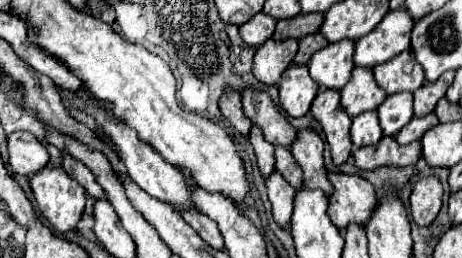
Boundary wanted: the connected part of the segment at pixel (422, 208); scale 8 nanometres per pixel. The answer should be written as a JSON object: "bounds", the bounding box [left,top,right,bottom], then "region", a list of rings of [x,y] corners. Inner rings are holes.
{"bounds":[410,175,442,227],"region":[[[434,175],[424,177],[414,185],[410,195],[410,213],[420,227],[426,227],[436,219],[442,207],[442,193],[442,183]]]}

